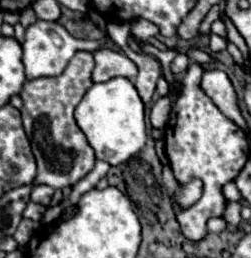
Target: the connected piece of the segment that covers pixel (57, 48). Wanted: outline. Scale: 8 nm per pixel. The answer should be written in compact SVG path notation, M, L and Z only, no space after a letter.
M35 21L25 31L25 43L23 43L23 65L27 79L39 79L39 77L57 77L65 71L69 59L77 53L77 49L89 49L95 51L97 45L93 41L79 41L71 37L65 27L61 27L55 21Z

